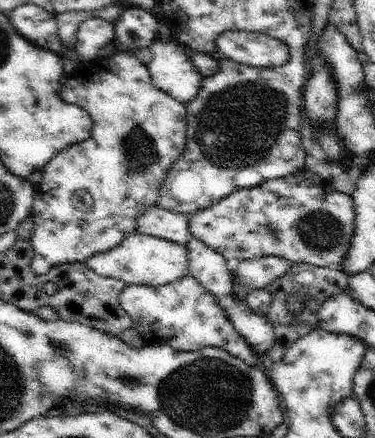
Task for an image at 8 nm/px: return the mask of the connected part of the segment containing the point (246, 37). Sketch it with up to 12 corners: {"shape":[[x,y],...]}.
{"shape":[[226,30],[216,46],[256,68],[286,66],[285,41],[259,31]]}

